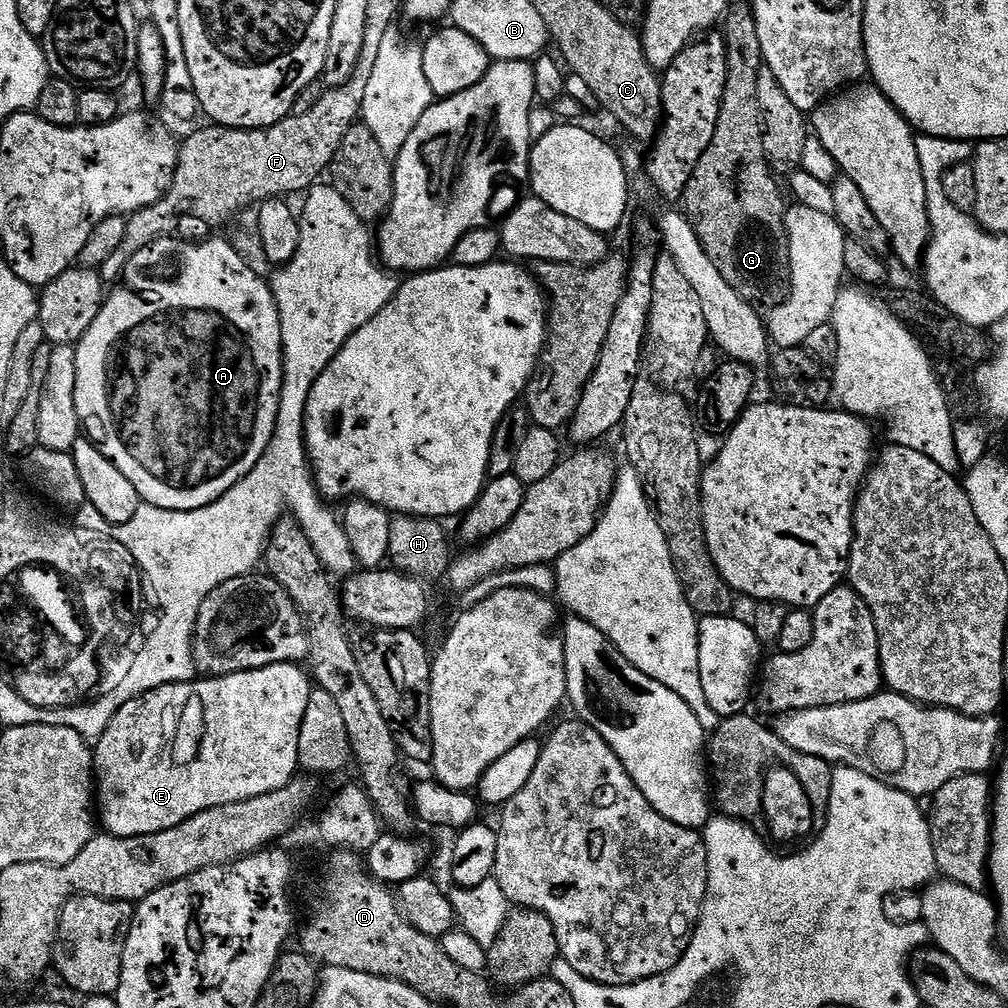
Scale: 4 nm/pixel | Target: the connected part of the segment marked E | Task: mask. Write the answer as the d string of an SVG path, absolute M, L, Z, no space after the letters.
M299 663L271 664L265 668L251 668L245 672L235 672L225 676L208 676L189 680L187 684L167 684L150 690L122 706L118 714L106 726L106 734L94 744L94 800L98 805L98 820L104 823L103 831L109 836L134 838L146 834L158 834L170 830L214 806L226 806L230 802L242 802L282 790L290 781L297 779L300 759L298 758L298 734L302 730L302 714L306 714L306 702L310 700L314 684L309 673L300 669Z

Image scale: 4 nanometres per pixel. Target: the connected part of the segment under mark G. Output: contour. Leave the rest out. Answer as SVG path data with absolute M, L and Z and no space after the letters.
M733 3L723 21L722 31L726 42L726 86L722 94L722 110L718 114L718 130L714 139L706 146L706 154L698 158L694 174L682 197L682 211L692 223L692 229L704 247L704 253L718 266L718 274L738 290L738 294L757 310L771 310L784 304L792 289L792 271L788 253L787 226L785 224L786 203L780 193L777 173L772 171L764 157L762 134L758 110L758 74L764 67L762 42L758 42L758 26L752 13L751 3Z

